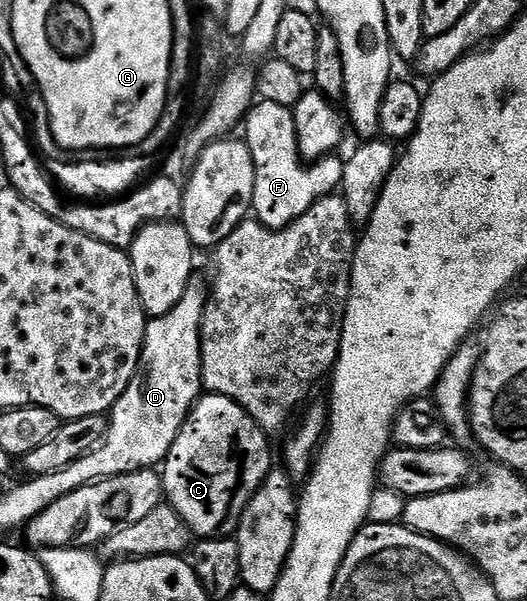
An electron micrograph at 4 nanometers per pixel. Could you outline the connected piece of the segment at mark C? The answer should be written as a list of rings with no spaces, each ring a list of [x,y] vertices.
[[[210,393],[198,400],[163,462],[164,500],[187,523],[190,534],[201,539],[236,534],[237,524],[251,495],[255,495],[270,471],[269,441],[270,438],[249,418],[247,411],[243,411],[243,407],[235,404],[230,397]]]

